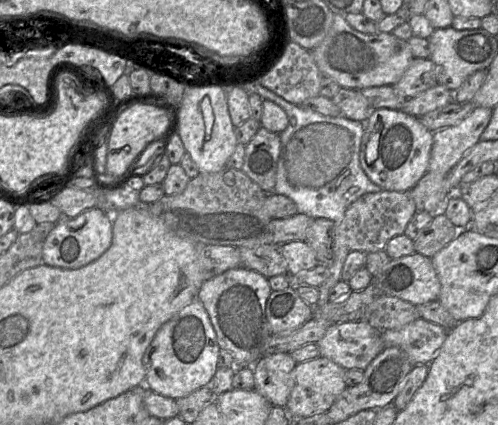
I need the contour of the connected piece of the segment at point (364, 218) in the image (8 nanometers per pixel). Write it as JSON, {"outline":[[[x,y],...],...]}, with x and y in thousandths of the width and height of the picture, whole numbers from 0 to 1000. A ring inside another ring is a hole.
{"outline":[[[765,447],[731,456],[705,478],[689,513],[681,522],[673,522],[667,572],[669,607],[659,621],[661,647],[639,678],[641,704],[635,718],[651,718],[661,711],[663,680],[685,659],[687,628],[703,593],[743,595],[771,588],[783,562],[811,551],[815,532],[835,499],[825,449]]]}

